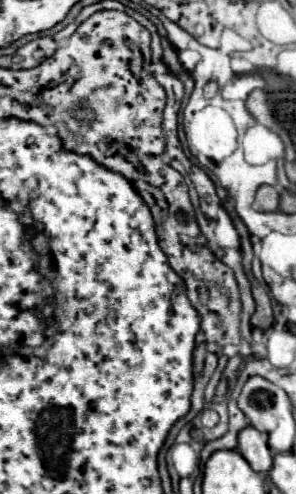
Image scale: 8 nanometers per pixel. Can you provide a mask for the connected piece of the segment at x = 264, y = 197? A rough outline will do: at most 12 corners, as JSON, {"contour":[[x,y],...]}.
{"contour":[[260,186],[254,208],[274,212],[280,206],[276,186]]}

